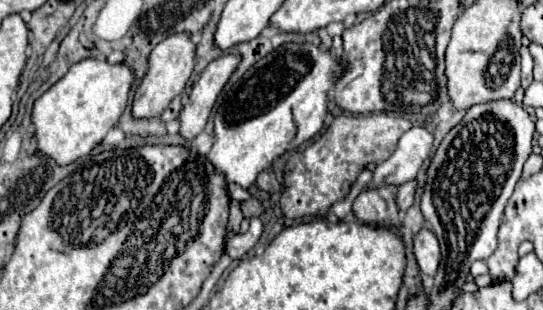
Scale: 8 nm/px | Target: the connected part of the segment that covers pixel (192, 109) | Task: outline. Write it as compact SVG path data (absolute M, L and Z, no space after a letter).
M224 54L224 56L216 58L214 62L210 62L206 66L206 70L200 74L198 82L192 86L188 104L184 104L178 114L180 136L186 142L194 140L204 130L208 116L212 112L212 106L214 106L218 94L222 92L224 84L236 70L238 62L240 62L240 58L232 56L232 54Z

